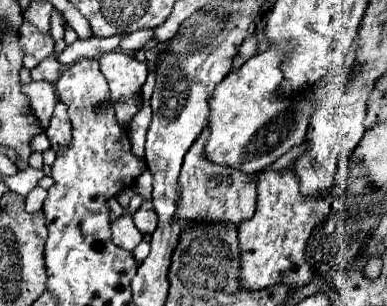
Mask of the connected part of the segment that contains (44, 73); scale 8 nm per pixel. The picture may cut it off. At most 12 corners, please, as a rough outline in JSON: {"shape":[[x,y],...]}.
{"shape":[[65,41],[55,43],[55,51],[31,69],[35,81],[55,83],[61,73],[57,61]]}

